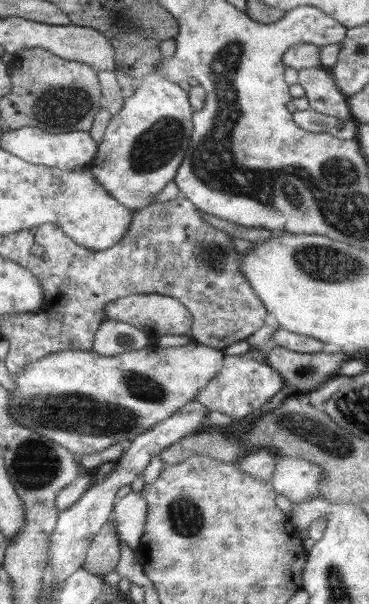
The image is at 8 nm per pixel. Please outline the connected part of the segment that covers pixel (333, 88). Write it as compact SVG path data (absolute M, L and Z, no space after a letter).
M303 68L298 71L298 83L305 90L311 109L341 120L353 118L349 100L335 84L328 68Z

